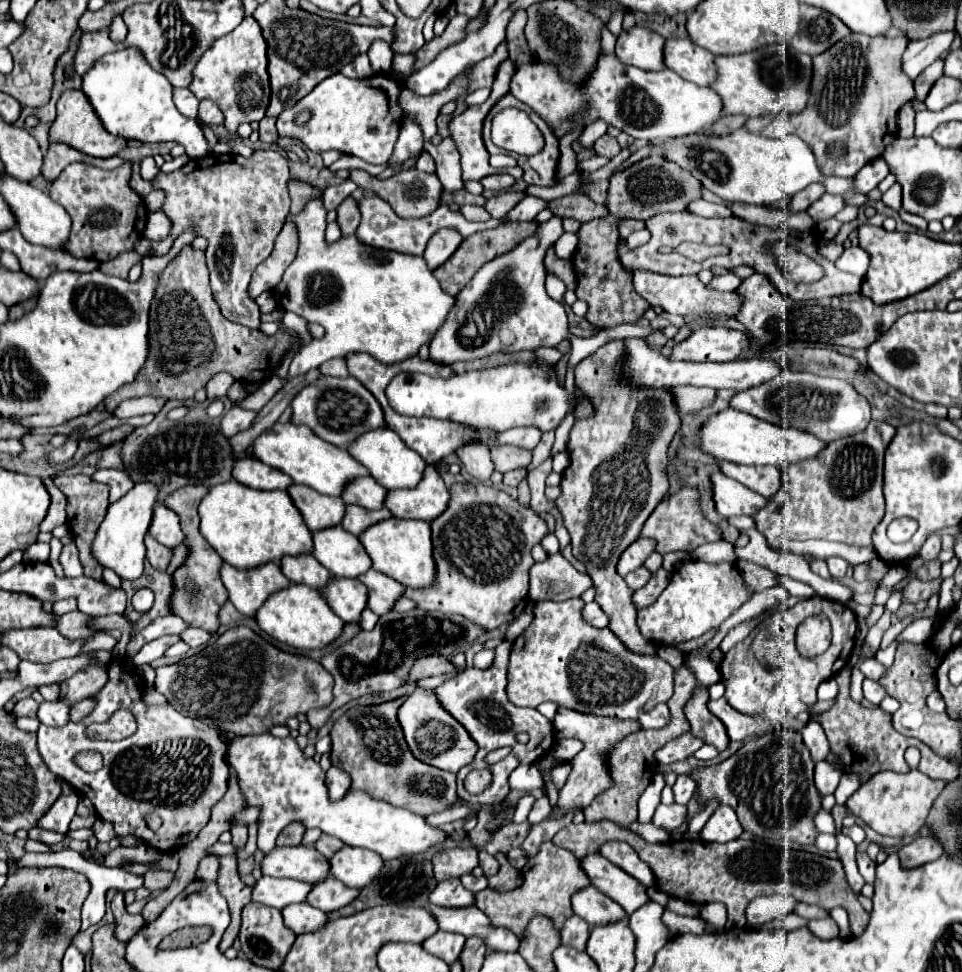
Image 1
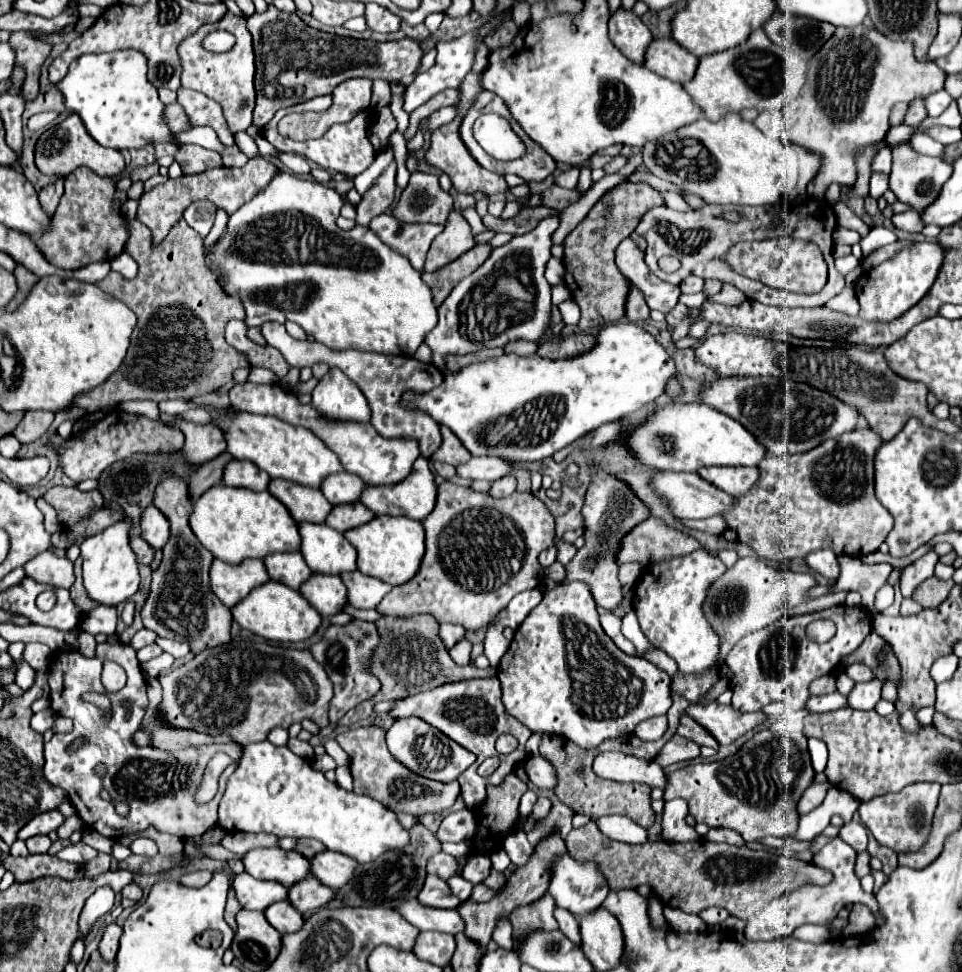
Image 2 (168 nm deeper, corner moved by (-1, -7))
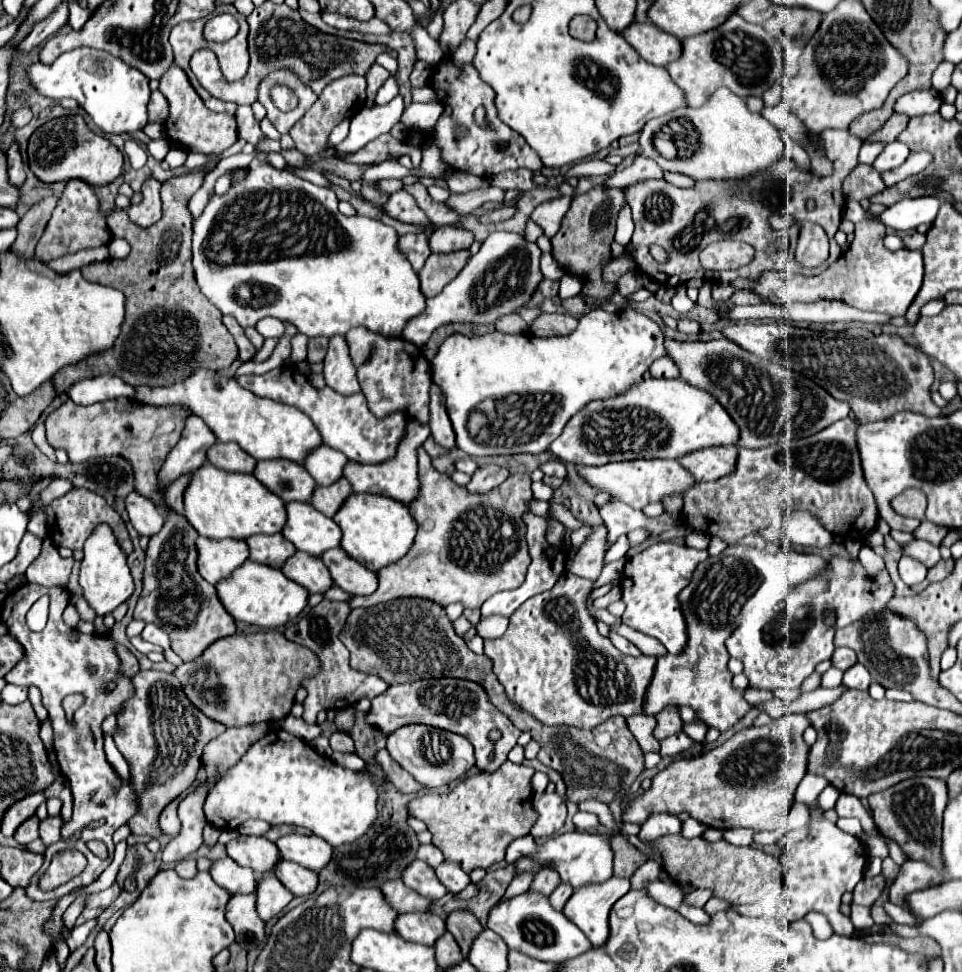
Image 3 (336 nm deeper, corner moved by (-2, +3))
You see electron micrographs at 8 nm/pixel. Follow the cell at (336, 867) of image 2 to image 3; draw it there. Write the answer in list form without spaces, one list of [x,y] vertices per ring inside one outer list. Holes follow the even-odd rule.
[[[286,835],[278,839],[280,855],[288,861],[294,861],[306,869],[320,873],[332,857],[332,845],[322,841],[322,837],[304,837],[304,835]]]

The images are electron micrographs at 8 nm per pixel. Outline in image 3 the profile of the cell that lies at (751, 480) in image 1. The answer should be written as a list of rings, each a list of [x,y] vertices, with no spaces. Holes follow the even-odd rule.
[[[734,445],[710,447],[688,453],[678,461],[696,477],[696,481],[718,481],[734,471],[734,465],[738,461],[738,449]]]

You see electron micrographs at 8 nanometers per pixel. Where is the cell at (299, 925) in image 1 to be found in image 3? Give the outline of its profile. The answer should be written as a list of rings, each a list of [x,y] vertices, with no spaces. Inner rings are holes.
[[[272,871],[258,877],[256,897],[258,897],[256,909],[264,921],[274,919],[294,899],[292,893],[284,889],[284,885],[278,881],[278,877]]]

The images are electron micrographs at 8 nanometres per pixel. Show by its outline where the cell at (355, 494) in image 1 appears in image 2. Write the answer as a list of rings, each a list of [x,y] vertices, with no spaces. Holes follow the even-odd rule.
[[[339,471],[339,473],[331,473],[327,475],[319,489],[321,493],[325,495],[325,499],[331,503],[331,505],[341,505],[341,503],[355,503],[359,501],[359,495],[363,491],[365,483],[353,475],[353,473],[347,473],[347,471]]]

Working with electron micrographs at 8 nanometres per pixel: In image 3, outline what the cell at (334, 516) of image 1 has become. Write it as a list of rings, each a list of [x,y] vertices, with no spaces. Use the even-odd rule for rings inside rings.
[[[258,461],[254,477],[286,503],[306,503],[316,489],[310,473],[294,461]]]

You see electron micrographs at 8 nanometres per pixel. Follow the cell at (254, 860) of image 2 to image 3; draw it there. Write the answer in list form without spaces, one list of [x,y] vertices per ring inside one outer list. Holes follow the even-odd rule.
[[[240,835],[238,839],[230,841],[226,849],[228,849],[228,855],[236,863],[250,867],[256,875],[274,871],[274,865],[282,859],[276,843],[266,841],[264,837],[256,837],[256,835]]]

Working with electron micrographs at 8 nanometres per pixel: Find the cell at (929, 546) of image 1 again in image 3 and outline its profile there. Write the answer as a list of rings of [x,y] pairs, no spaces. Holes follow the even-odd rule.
[[[902,555],[900,563],[898,563],[898,569],[900,569],[900,577],[902,581],[908,585],[908,587],[914,587],[918,583],[922,583],[926,579],[926,565],[920,563],[918,559],[914,557],[908,557],[908,555]]]

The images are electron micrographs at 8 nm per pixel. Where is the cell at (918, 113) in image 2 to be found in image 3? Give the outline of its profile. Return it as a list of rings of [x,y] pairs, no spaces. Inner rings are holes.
[[[894,113],[886,121],[886,125],[882,129],[878,129],[868,141],[886,141],[886,143],[890,143],[890,141],[894,141],[906,129],[908,121],[910,121],[910,117],[906,117],[906,113]]]

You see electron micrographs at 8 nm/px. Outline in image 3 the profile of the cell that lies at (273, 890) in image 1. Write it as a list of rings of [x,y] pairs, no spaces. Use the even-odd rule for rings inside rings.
[[[218,859],[214,861],[212,869],[210,869],[214,881],[228,889],[230,893],[256,893],[258,889],[258,879],[254,875],[252,869],[246,869],[242,865],[238,865],[232,859]]]

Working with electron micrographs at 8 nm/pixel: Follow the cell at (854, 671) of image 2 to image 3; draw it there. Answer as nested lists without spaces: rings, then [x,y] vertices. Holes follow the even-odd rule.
[[[840,647],[840,649],[836,649],[834,655],[832,655],[832,665],[838,667],[838,669],[842,669],[842,671],[850,669],[850,665],[856,665],[856,663],[858,663],[858,657],[856,657],[856,653],[854,653],[852,649],[848,649],[848,647]]]

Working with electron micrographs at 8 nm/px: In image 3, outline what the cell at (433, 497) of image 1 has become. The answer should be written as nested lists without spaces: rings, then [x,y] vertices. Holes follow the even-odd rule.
[[[408,419],[408,433],[402,439],[398,453],[392,461],[386,461],[382,465],[360,465],[360,463],[348,463],[346,465],[346,473],[344,477],[350,481],[354,493],[370,493],[370,495],[384,495],[384,497],[392,497],[396,501],[402,503],[410,503],[414,501],[414,497],[418,497],[418,489],[420,489],[420,481],[418,481],[418,455],[416,451],[424,445],[424,441],[428,439],[430,429],[428,425],[422,425],[418,421]]]

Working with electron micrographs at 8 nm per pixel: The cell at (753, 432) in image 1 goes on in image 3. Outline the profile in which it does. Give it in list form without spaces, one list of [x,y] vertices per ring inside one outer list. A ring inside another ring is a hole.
[[[646,375],[642,383],[630,387],[624,395],[592,401],[580,413],[576,413],[566,425],[564,433],[550,445],[550,451],[572,463],[582,465],[606,465],[612,461],[634,461],[634,459],[680,459],[686,453],[718,447],[718,445],[738,445],[740,429],[734,419],[714,401],[714,397],[702,389],[688,385],[682,379],[654,379]]]

